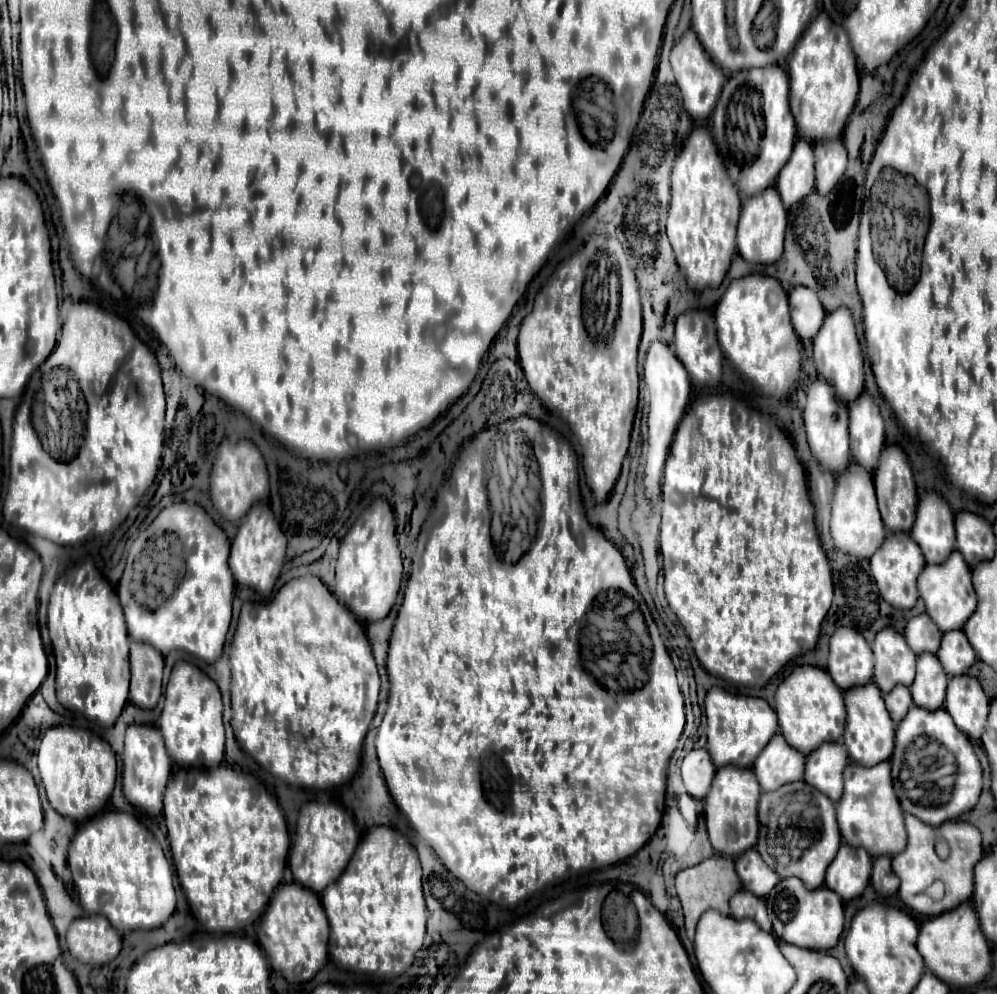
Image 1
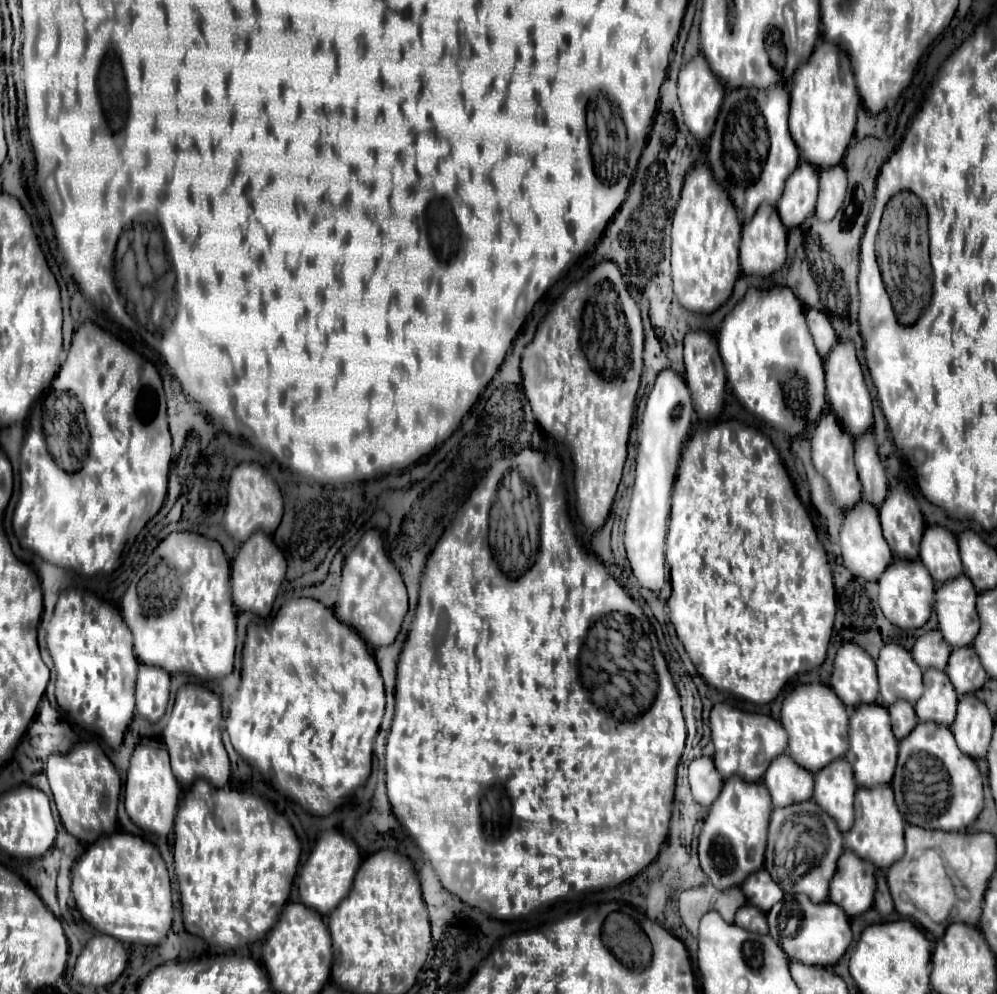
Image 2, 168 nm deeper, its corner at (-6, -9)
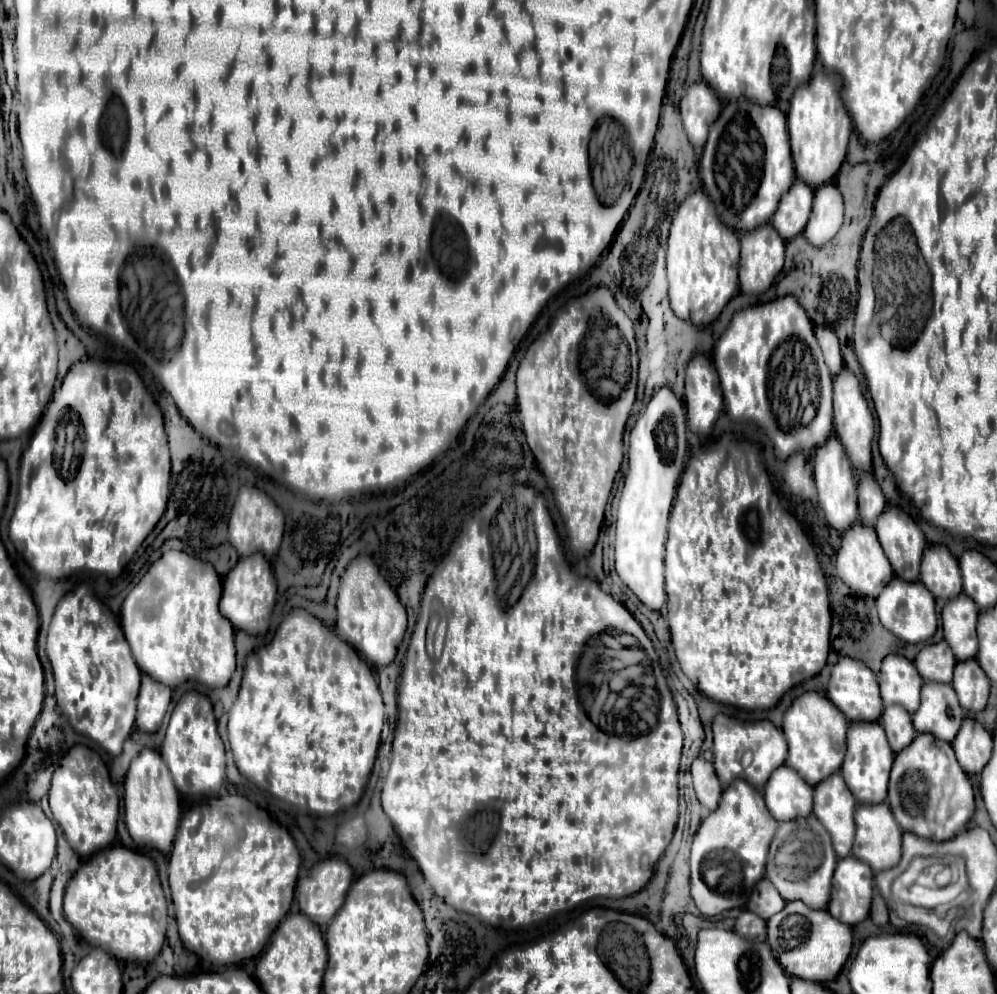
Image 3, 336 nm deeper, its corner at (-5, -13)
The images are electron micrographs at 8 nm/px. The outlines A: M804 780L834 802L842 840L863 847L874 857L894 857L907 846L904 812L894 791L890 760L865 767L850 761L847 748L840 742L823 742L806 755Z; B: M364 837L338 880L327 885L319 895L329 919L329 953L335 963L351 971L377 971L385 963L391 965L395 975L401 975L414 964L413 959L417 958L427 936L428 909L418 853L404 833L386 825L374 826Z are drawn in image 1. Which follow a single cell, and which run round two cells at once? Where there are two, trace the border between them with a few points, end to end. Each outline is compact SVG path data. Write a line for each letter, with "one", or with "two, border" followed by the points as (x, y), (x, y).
A: two, border (850, 761), (842, 773), (843, 790), (834, 802)
B: one

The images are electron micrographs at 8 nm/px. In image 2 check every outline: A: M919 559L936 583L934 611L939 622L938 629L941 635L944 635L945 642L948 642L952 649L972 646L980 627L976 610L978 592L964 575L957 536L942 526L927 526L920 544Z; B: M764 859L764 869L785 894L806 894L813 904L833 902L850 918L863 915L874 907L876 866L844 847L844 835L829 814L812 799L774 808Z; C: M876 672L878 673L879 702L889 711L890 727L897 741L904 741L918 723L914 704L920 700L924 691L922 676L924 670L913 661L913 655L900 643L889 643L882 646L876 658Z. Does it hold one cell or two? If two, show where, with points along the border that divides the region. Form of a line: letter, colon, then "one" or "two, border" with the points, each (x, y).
A: two, border (963, 575), (945, 581), (937, 588)
B: two, border (845, 848), (838, 857), (836, 867), (829, 880), (828, 900)
C: two, border (913, 705), (904, 698), (898, 698), (886, 707)

